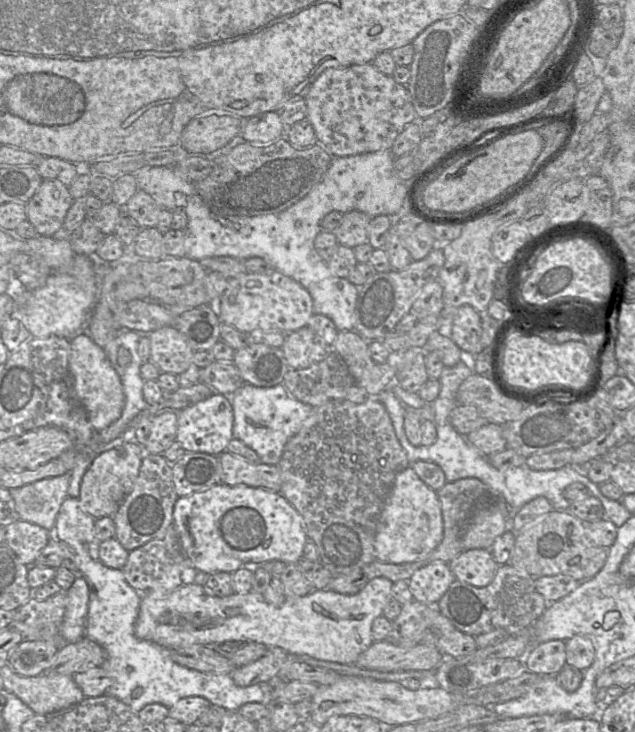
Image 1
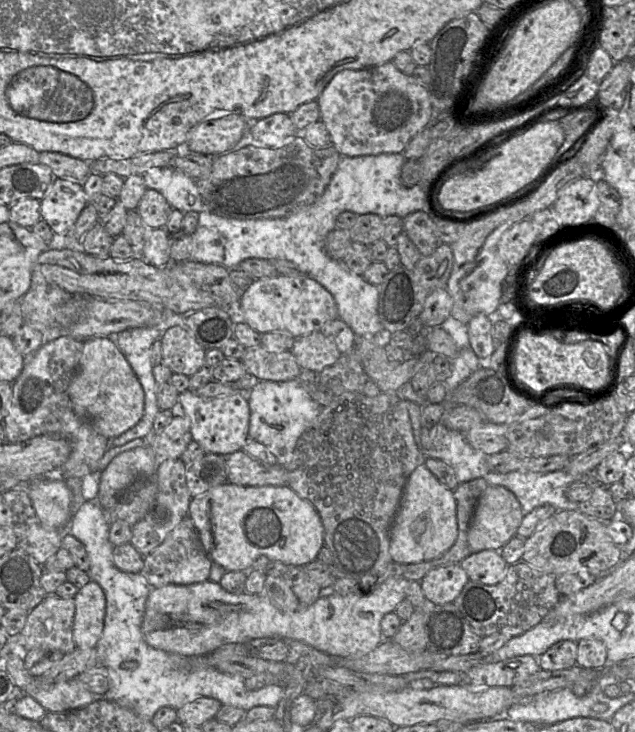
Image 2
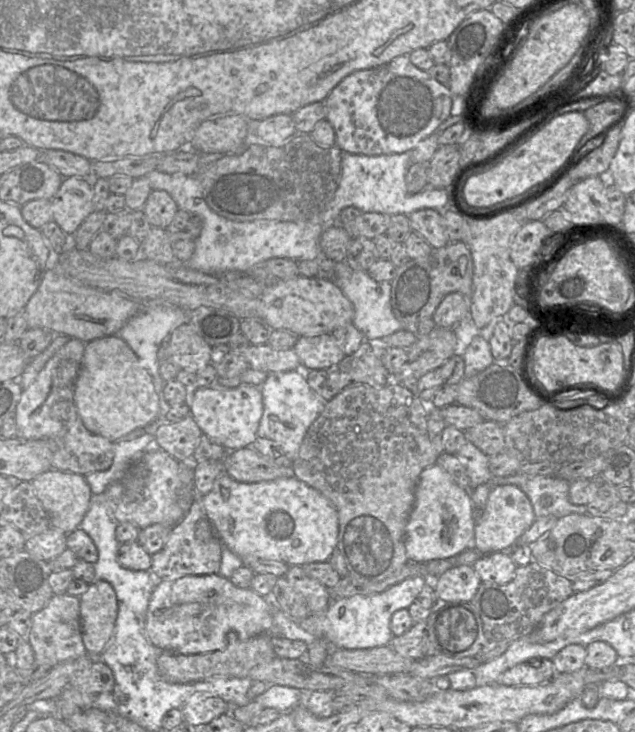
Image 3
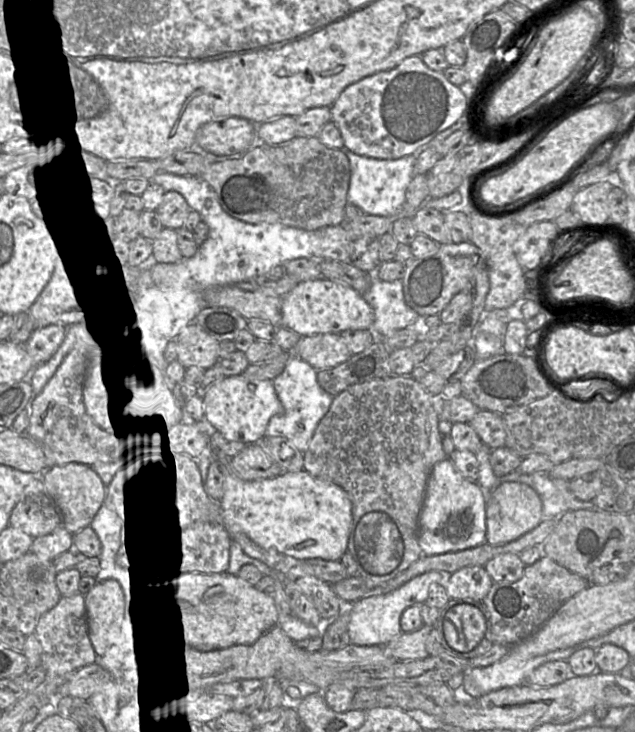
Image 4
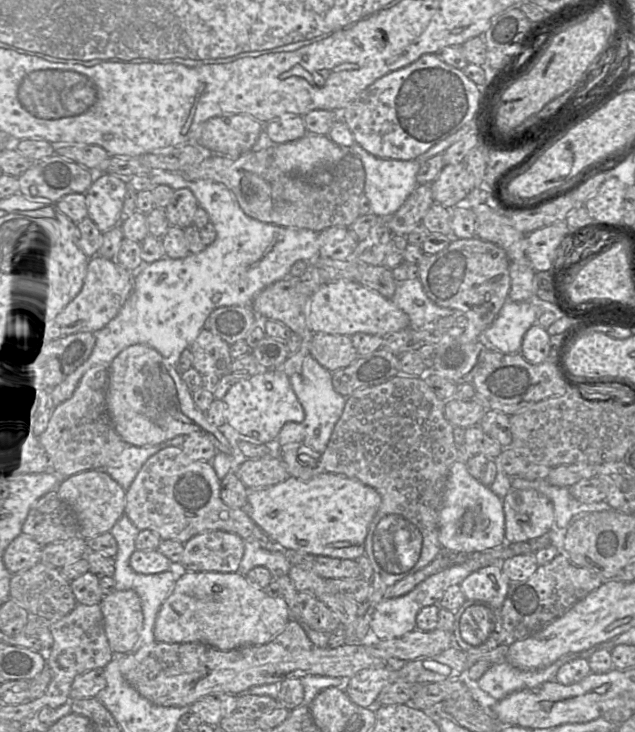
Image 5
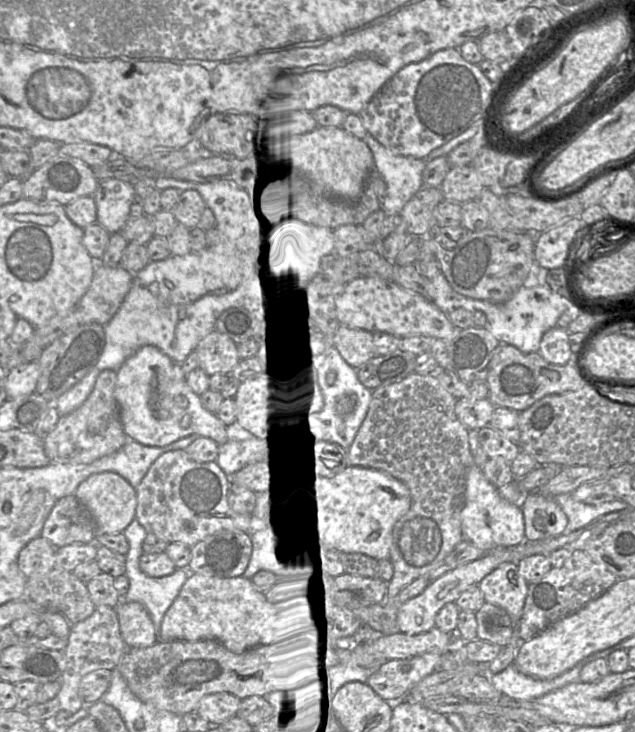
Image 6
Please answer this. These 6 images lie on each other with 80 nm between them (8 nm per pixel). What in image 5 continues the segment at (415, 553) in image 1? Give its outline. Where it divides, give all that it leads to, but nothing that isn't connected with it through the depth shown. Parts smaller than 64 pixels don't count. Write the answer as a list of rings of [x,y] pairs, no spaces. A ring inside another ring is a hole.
[[[456,461],[450,468],[439,509],[439,542],[443,551],[474,554],[505,543],[505,515],[502,498],[477,481],[466,465]]]

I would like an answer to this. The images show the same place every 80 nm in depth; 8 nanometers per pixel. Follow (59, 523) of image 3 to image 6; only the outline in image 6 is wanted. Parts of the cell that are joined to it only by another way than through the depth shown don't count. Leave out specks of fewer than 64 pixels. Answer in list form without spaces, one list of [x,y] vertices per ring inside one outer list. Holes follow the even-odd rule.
[[[115,472],[90,475],[79,484],[74,496],[92,516],[98,535],[121,533],[136,519],[136,489]]]

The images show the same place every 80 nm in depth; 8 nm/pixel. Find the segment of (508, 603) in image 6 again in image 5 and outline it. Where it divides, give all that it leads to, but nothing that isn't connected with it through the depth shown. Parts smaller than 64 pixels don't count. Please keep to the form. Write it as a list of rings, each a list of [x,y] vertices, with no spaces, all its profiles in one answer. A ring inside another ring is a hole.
[[[502,563],[489,565],[465,578],[459,587],[466,601],[475,601],[486,604],[491,609],[500,609],[511,585],[501,567]]]

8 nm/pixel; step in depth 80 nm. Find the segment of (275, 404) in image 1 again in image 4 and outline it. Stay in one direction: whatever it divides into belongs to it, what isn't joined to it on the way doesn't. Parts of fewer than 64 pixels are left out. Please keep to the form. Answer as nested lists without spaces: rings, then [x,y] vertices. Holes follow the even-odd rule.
[[[293,358],[283,372],[272,380],[283,410],[271,417],[266,436],[286,438],[299,450],[308,447],[317,425],[329,411],[334,399],[334,396],[319,385],[317,374],[318,371],[307,362]]]

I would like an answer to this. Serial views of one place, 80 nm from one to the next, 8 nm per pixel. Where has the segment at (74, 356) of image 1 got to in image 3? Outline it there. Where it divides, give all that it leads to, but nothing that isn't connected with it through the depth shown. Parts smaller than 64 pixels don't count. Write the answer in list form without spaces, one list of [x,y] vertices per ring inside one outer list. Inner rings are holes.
[[[116,334],[85,344],[74,401],[85,427],[113,442],[147,426],[163,413],[150,375],[130,346]]]

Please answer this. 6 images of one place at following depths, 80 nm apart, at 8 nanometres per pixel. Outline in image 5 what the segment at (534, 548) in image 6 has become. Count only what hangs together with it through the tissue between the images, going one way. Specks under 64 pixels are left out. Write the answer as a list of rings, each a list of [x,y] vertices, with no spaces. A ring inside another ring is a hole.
[[[510,543],[501,545],[500,547],[490,549],[480,553],[470,554],[471,557],[460,564],[454,564],[440,572],[428,577],[417,585],[409,593],[393,598],[390,600],[382,600],[375,604],[370,613],[370,635],[375,640],[394,639],[403,636],[406,633],[412,632],[416,629],[416,616],[419,611],[427,606],[437,605],[442,598],[445,591],[452,586],[459,586],[459,584],[467,578],[470,574],[496,563],[503,563],[505,560],[518,555],[534,554],[530,544]]]

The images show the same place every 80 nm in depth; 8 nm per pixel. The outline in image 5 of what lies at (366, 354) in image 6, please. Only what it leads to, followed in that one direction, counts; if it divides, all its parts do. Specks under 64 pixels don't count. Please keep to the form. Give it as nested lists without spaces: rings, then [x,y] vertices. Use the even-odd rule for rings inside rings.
[[[314,333],[309,354],[331,372],[349,366],[359,357],[350,336],[326,333]]]

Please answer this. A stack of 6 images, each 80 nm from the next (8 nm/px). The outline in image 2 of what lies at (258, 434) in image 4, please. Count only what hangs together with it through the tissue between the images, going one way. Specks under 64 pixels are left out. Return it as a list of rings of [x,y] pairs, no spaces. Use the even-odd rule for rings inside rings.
[[[188,389],[179,395],[182,413],[190,421],[192,442],[206,453],[227,456],[242,450],[248,440],[250,408],[247,393],[216,397],[200,397],[194,390]]]

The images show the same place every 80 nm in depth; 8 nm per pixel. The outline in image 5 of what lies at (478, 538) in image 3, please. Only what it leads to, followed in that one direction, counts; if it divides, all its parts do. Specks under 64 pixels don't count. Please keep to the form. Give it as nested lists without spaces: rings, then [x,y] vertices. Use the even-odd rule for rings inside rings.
[[[514,489],[502,498],[505,541],[521,543],[539,538],[554,528],[552,502],[535,489]]]

